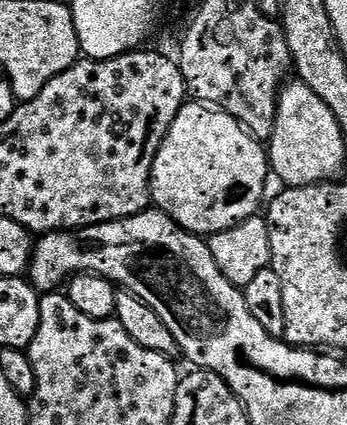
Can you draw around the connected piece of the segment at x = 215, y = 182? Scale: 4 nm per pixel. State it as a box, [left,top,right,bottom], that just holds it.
[152,101,270,237]

